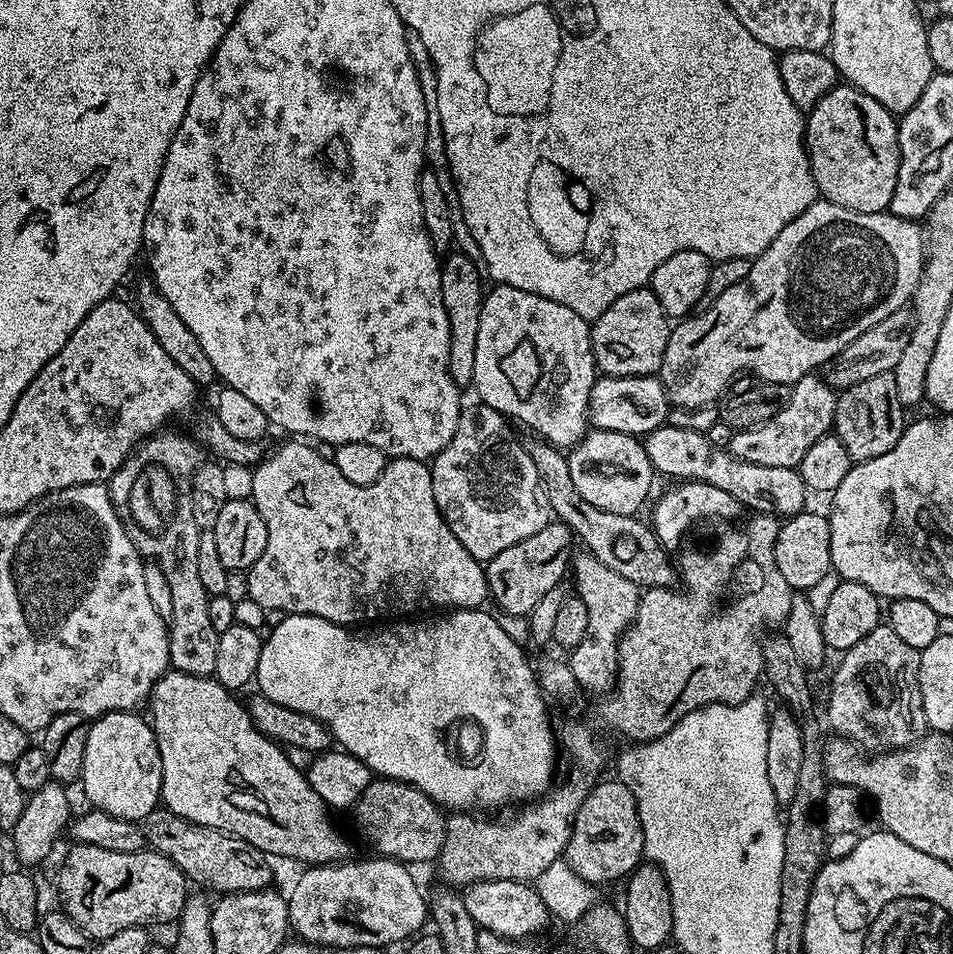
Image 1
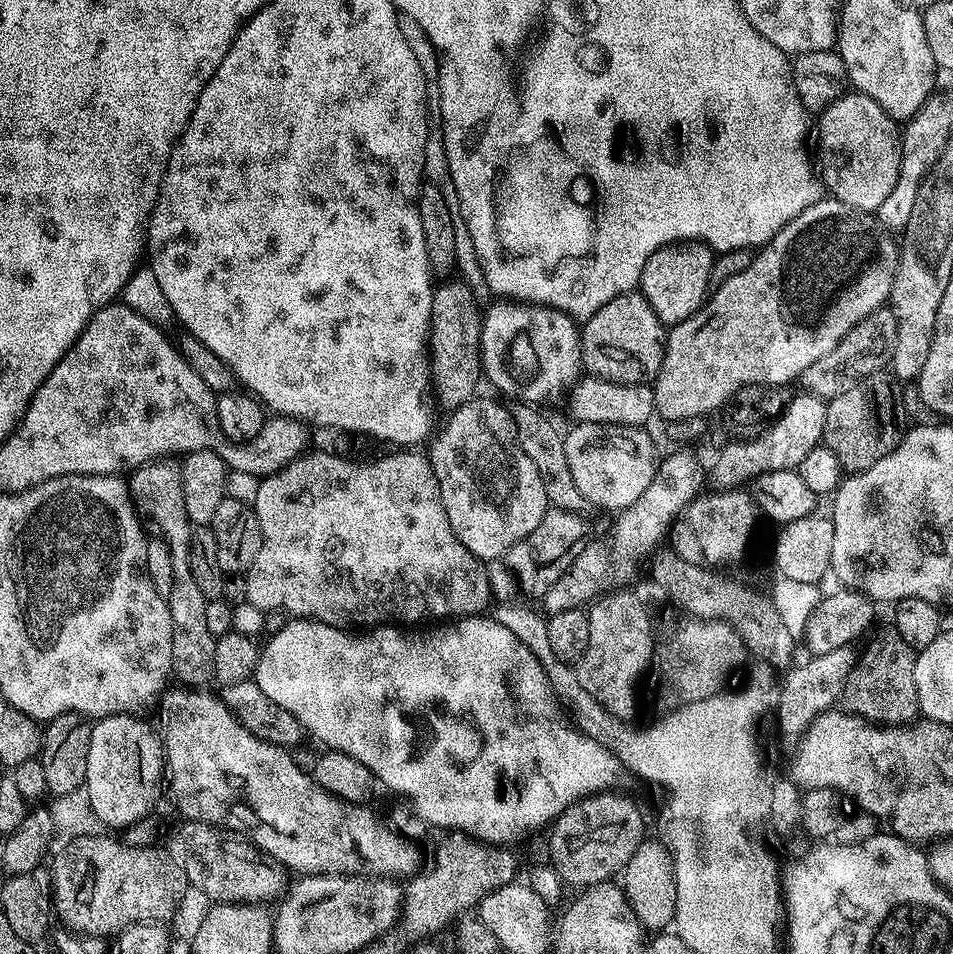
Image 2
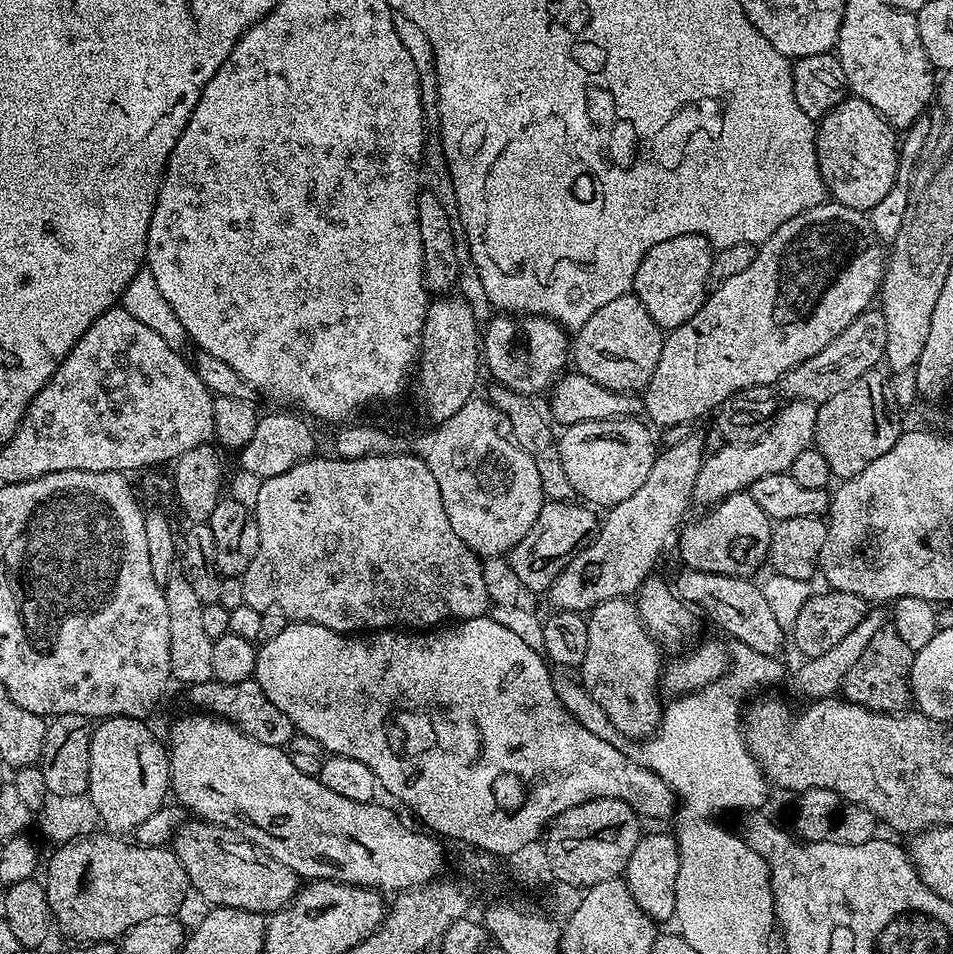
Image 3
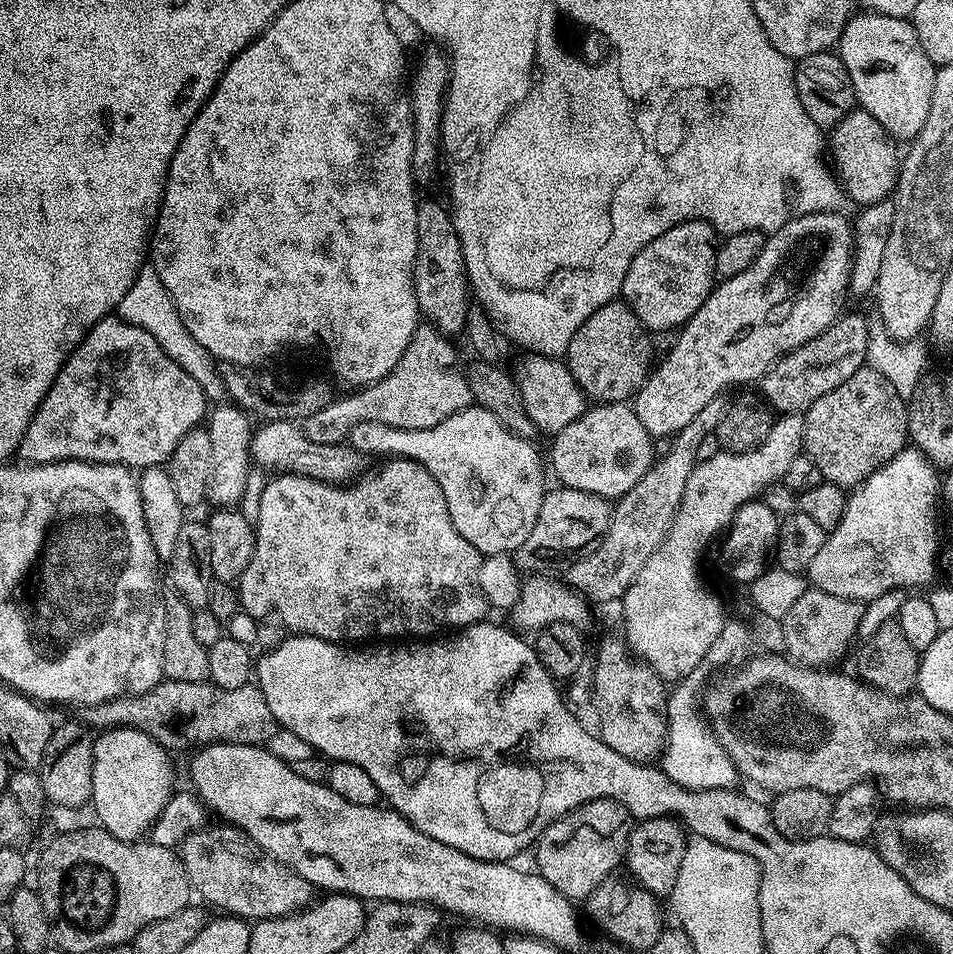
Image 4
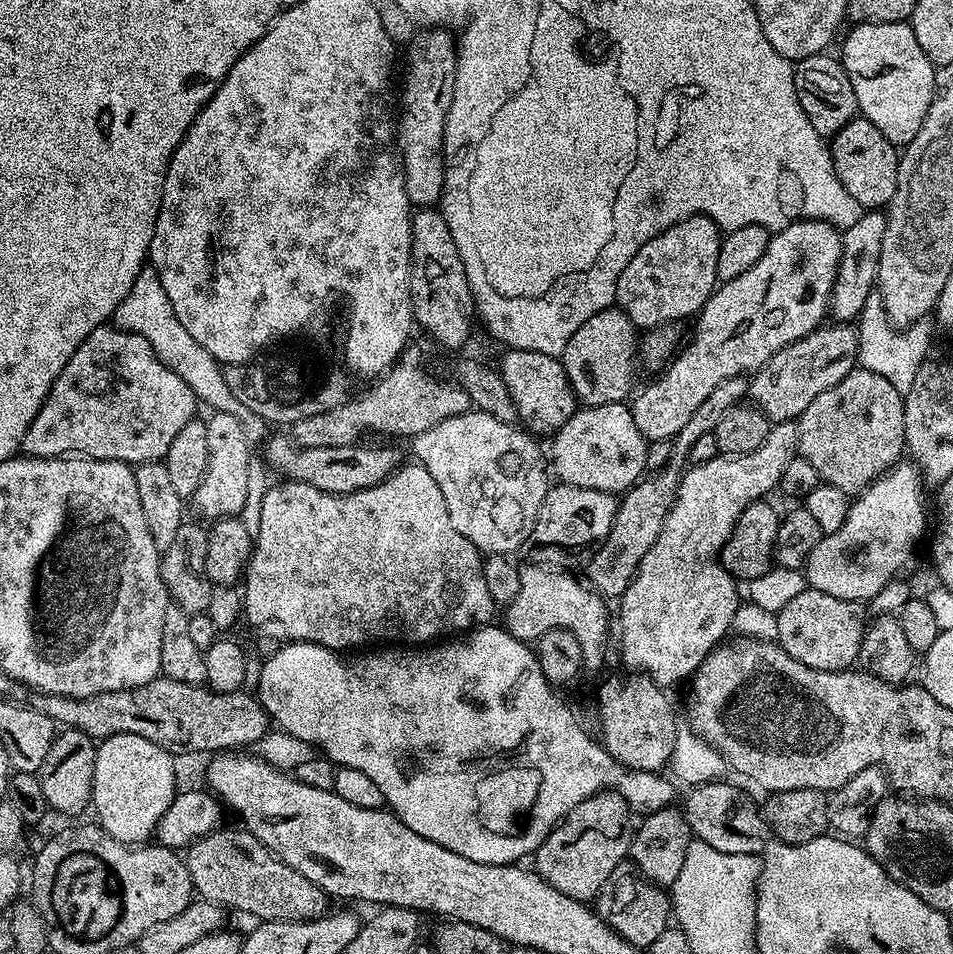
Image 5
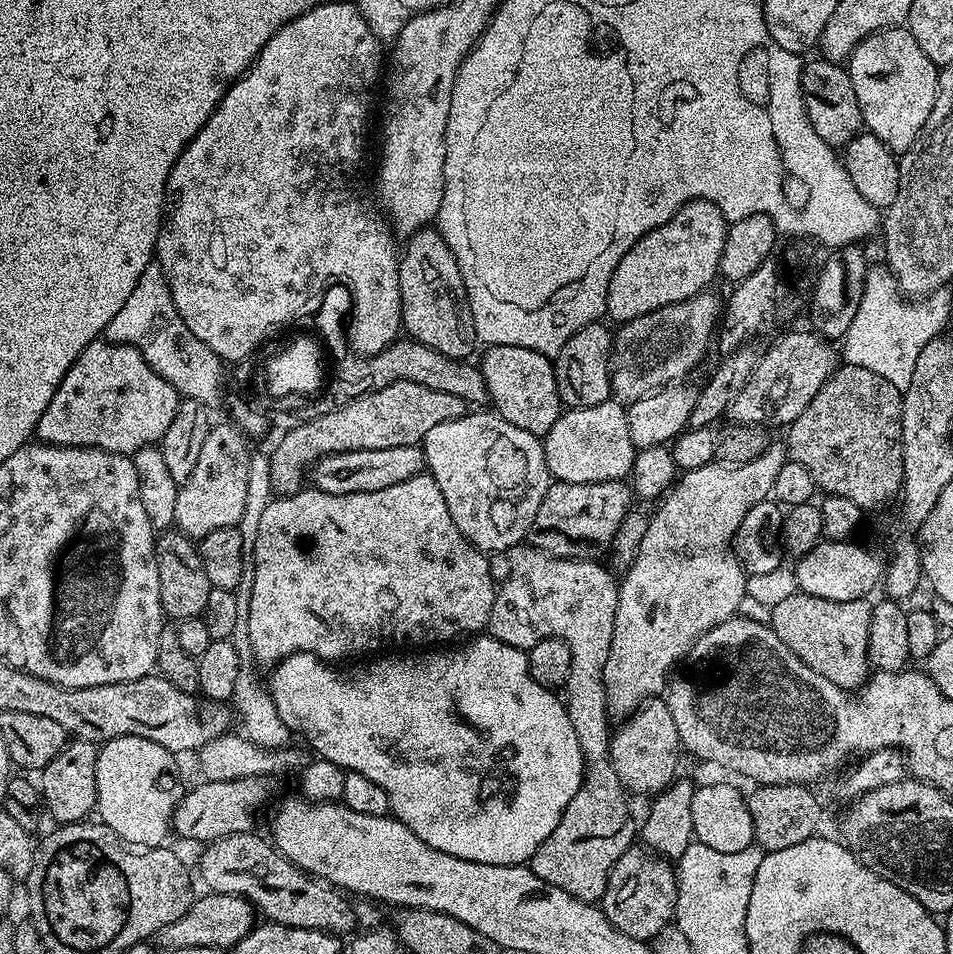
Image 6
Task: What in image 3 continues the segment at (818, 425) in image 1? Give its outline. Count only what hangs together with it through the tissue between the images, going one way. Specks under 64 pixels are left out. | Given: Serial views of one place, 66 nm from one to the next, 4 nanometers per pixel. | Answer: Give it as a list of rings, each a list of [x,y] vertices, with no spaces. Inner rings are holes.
[[[788,400],[777,411],[768,432],[762,439],[753,444],[730,444],[715,449],[705,455],[702,470],[698,470],[698,479],[694,482],[693,501],[701,500],[704,506],[711,506],[718,500],[725,500],[730,494],[751,489],[758,478],[766,478],[770,474],[788,472],[794,466],[794,458],[802,454],[802,450],[813,447],[816,438],[817,405],[810,400]]]

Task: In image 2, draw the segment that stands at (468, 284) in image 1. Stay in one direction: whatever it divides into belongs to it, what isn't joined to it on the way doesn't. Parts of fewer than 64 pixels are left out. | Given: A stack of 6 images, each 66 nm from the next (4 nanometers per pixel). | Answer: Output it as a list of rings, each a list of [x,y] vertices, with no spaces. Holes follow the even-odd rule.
[[[461,278],[448,280],[437,287],[432,294],[432,331],[430,333],[430,363],[435,391],[441,405],[451,410],[461,408],[467,400],[477,395],[476,387],[482,384],[482,365],[480,362],[480,335],[482,334],[482,304],[475,300],[470,286]]]

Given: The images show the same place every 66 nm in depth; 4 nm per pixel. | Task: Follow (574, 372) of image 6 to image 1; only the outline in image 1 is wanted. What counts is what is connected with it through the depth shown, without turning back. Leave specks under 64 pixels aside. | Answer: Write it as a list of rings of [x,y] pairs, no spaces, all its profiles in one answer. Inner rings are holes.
[[[651,287],[630,290],[630,294],[612,302],[591,325],[591,346],[597,369],[603,375],[616,377],[657,375],[672,330],[670,317],[662,310],[662,302],[658,302]]]

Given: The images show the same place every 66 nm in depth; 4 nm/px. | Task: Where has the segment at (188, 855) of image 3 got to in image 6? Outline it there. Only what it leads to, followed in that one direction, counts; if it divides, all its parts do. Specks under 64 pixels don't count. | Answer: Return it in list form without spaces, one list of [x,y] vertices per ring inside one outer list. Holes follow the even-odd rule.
[[[255,831],[235,832],[205,847],[208,849],[200,856],[200,880],[209,893],[241,896],[252,903],[253,909],[265,921],[273,924],[313,928],[341,938],[357,931],[356,916],[348,905],[347,895],[325,881],[309,876],[277,852],[265,837],[264,841],[256,835]]]

